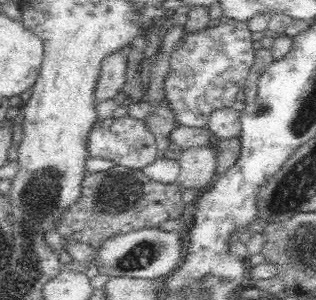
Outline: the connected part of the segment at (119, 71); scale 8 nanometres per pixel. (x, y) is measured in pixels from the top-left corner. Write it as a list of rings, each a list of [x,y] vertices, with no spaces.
[[[127,47],[122,48],[104,58],[95,91],[96,103],[114,99],[124,87],[128,71],[127,50]]]

